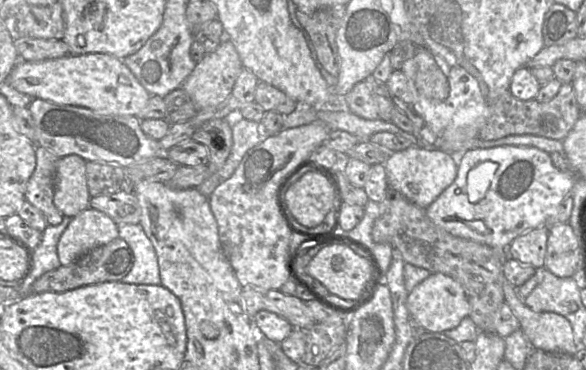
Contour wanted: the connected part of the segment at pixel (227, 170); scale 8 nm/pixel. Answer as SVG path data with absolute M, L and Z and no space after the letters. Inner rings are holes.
M238 111L227 115L232 126L233 145L226 162L220 169L221 182L232 176L245 154L267 137L263 135L262 124L239 118Z

